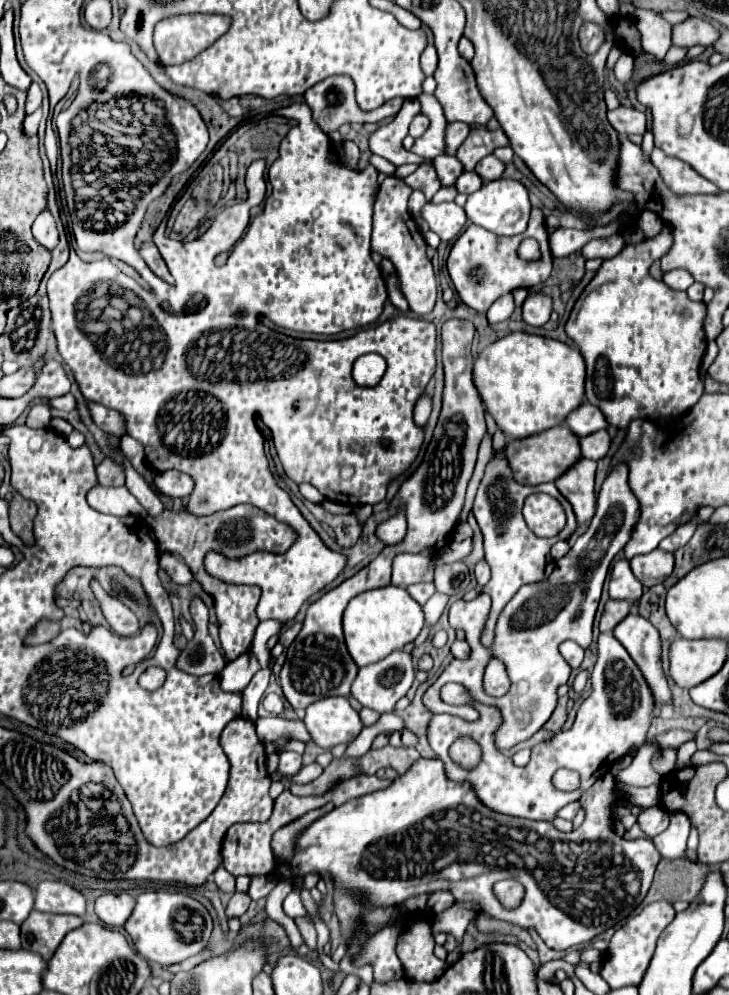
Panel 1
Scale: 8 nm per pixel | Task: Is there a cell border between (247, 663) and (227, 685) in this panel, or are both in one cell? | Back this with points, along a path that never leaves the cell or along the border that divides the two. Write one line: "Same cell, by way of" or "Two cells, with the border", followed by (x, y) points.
Same cell, by way of (232, 670)

